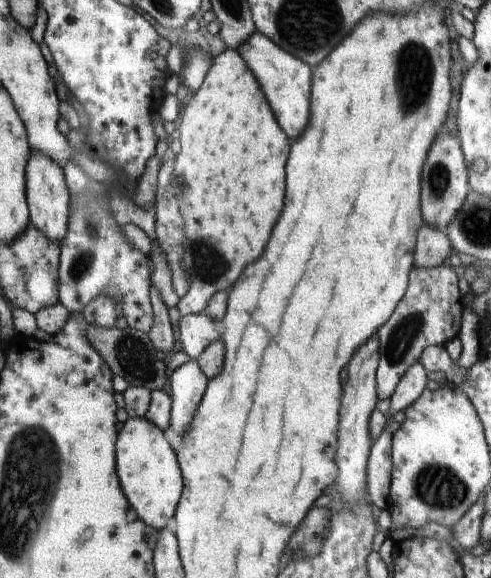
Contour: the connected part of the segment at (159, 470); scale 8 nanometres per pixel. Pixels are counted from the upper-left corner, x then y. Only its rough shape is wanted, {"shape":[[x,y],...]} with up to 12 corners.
{"shape":[[128,418],[116,440],[122,493],[167,528],[183,490],[165,433]]}

